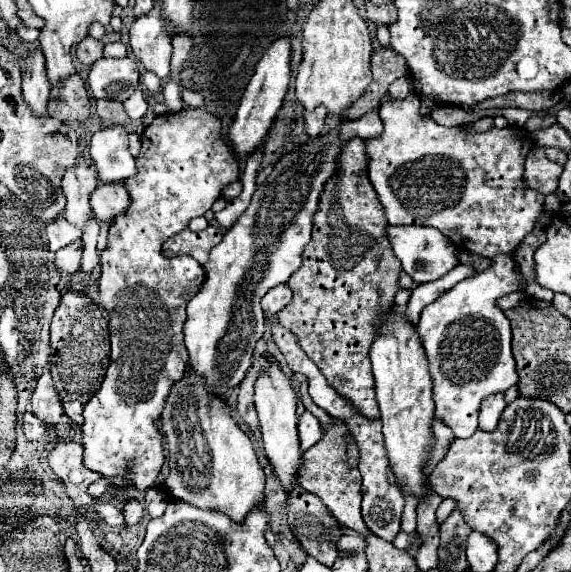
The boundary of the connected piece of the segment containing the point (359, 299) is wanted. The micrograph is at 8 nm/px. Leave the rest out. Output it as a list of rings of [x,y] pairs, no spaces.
[[[355,136],[349,140],[341,154],[339,164],[331,180],[323,186],[319,208],[313,216],[313,236],[309,246],[303,250],[303,262],[299,270],[289,278],[289,288],[293,290],[293,300],[277,314],[279,322],[289,328],[297,338],[305,354],[317,364],[327,384],[343,396],[353,408],[371,420],[379,418],[379,406],[375,404],[373,390],[373,372],[369,362],[369,350],[375,342],[381,320],[393,308],[395,294],[399,290],[399,276],[403,272],[399,260],[393,256],[393,248],[387,236],[387,218],[385,208],[379,204],[377,192],[367,176],[367,144],[363,138]]]

